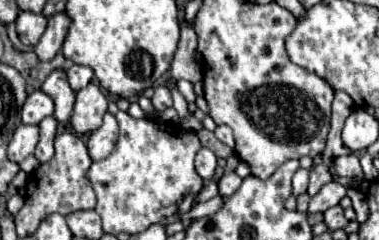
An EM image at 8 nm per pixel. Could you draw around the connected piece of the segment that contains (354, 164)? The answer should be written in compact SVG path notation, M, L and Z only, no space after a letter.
M349 153L349 155L337 157L335 159L335 171L337 171L339 177L347 177L347 179L361 177L363 171L361 171L361 165L359 165L359 155L357 153Z

